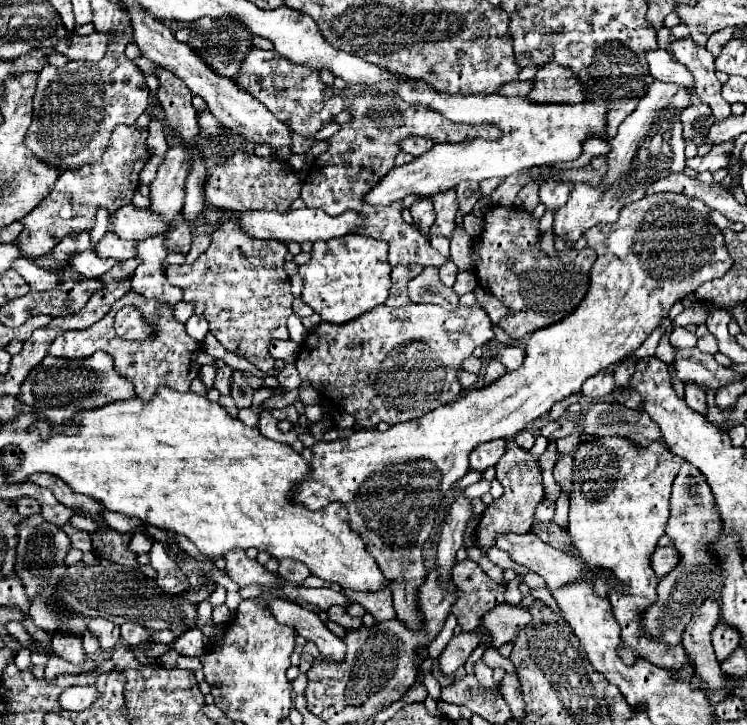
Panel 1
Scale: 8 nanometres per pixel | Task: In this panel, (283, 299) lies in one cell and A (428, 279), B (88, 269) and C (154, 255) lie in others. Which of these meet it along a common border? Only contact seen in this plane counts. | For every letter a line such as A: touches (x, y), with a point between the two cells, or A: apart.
A: apart
B: apart
C: touches (179, 288)

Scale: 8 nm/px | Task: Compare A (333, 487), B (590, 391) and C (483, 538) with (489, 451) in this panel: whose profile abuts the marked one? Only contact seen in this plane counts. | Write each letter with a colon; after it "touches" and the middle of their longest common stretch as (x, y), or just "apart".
A: touches (478, 445)
B: apart
C: touches (502, 454)

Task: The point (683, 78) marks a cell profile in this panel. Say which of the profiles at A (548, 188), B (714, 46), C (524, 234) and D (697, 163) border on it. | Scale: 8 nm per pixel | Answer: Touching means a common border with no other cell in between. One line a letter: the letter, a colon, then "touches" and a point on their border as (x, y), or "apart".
A: apart
B: apart
C: apart
D: apart

